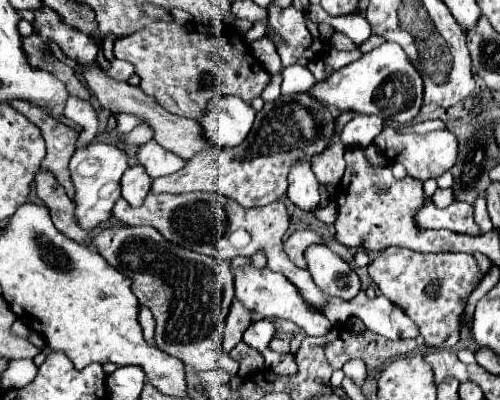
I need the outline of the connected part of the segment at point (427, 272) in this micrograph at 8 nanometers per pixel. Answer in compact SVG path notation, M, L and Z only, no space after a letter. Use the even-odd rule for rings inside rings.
M390 247L380 251L368 265L368 273L378 289L420 327L426 343L436 349L448 349L458 343L464 307L470 293L484 277L474 255L418 253L408 247Z

